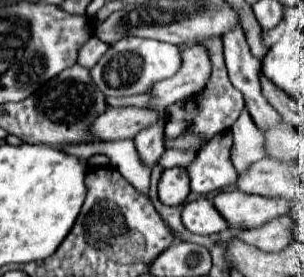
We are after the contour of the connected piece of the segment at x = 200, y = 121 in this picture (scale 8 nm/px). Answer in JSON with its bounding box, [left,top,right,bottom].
[185,39,245,143]

